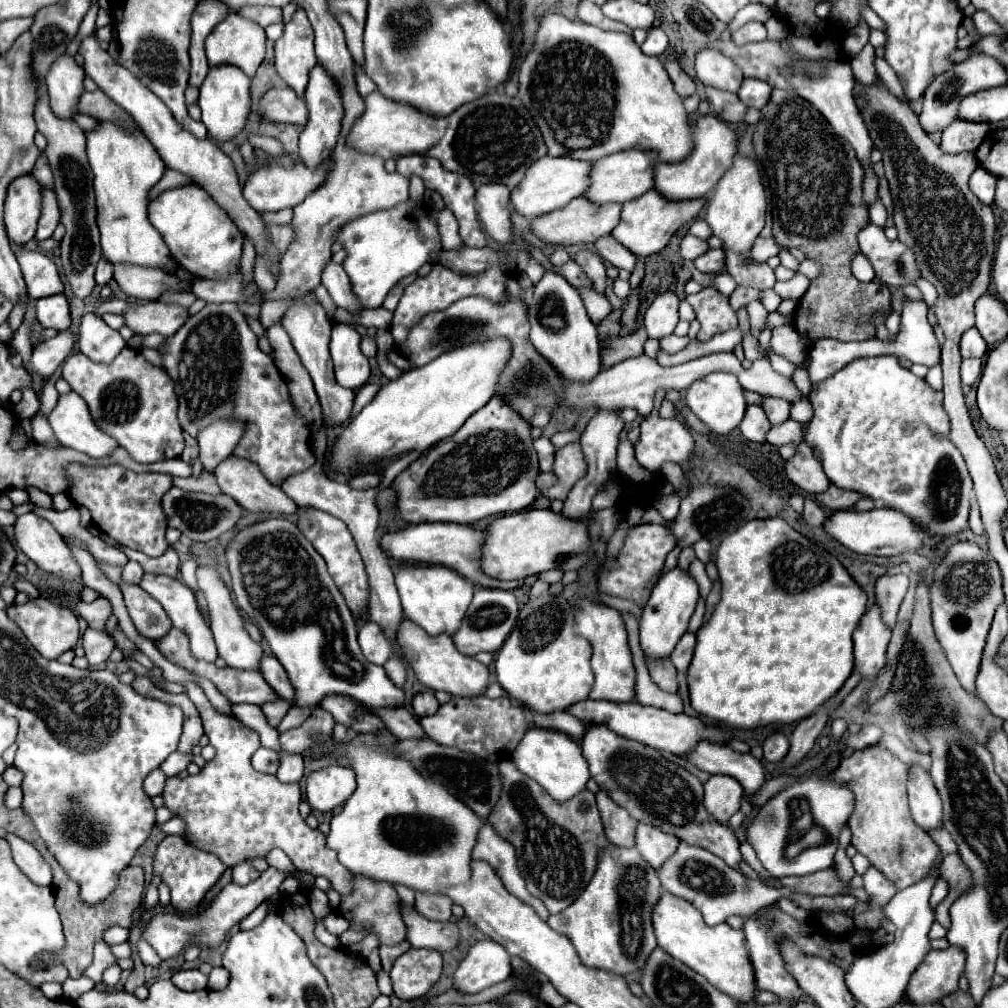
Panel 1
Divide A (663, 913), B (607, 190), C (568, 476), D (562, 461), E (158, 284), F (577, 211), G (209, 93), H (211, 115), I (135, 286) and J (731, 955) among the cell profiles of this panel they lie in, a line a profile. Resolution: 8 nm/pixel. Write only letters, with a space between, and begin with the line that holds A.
A J
B
C D
E I
F
G H

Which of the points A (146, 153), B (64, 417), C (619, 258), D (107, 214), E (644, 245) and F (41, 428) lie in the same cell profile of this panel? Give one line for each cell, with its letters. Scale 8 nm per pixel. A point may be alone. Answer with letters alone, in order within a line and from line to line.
A D
B
C
E
F

